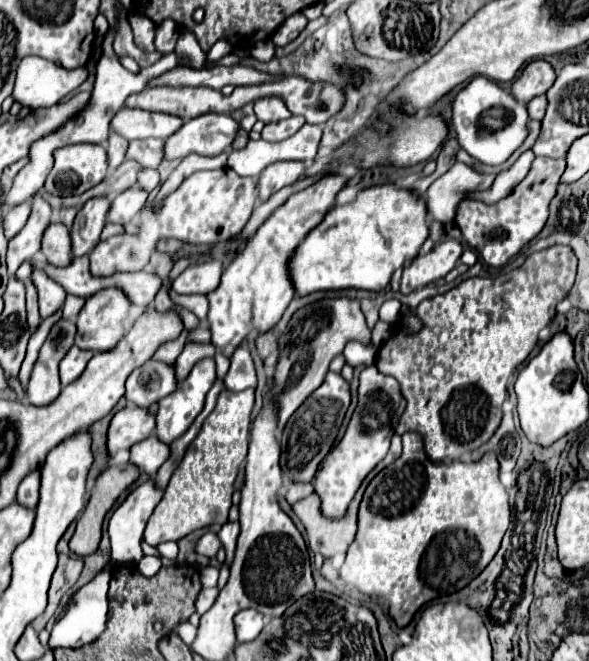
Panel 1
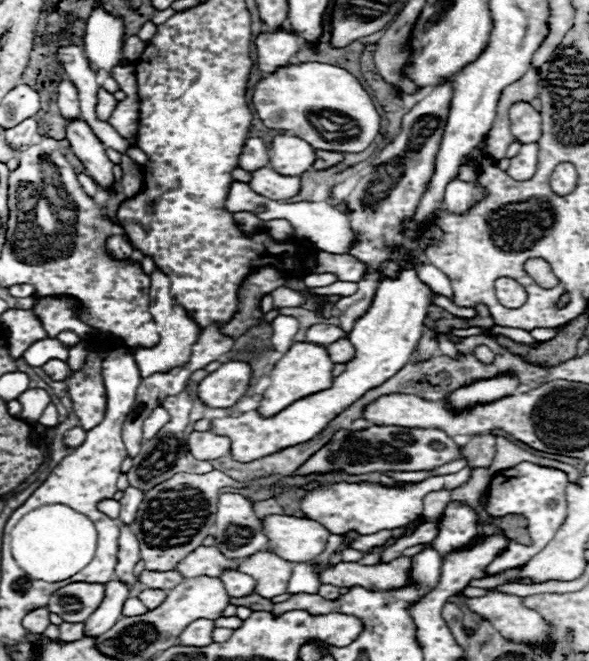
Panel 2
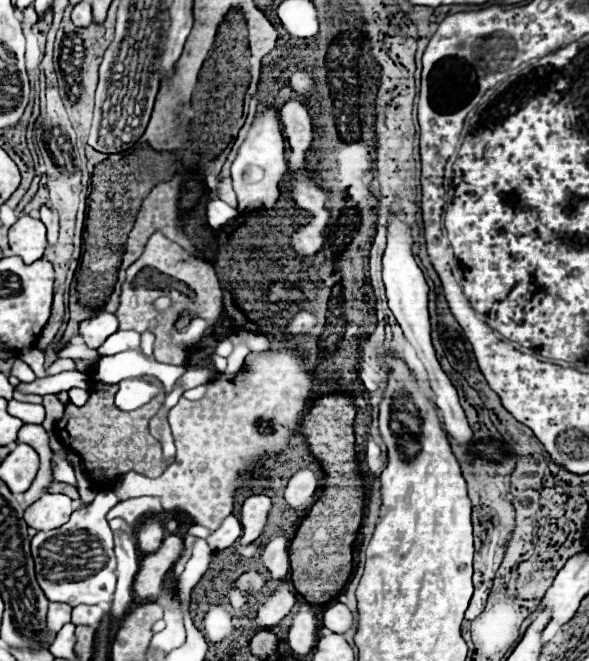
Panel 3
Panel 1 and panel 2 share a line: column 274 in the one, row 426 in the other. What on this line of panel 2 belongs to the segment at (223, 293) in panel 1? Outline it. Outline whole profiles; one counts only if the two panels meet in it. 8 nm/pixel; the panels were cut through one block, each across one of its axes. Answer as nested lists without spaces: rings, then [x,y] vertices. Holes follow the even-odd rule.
[[[402,264],[400,280],[382,280],[380,286],[378,286],[378,274],[374,272],[374,268],[370,268],[366,280],[358,282],[358,292],[342,298],[336,304],[340,328],[346,334],[350,334],[350,342],[354,346],[354,358],[350,360],[350,364],[346,364],[346,372],[334,378],[332,388],[308,396],[306,400],[298,400],[290,404],[290,408],[282,410],[278,416],[272,418],[262,418],[258,416],[256,410],[240,416],[214,418],[210,430],[230,438],[230,458],[234,458],[236,462],[254,462],[274,452],[280,452],[288,446],[302,444],[314,438],[318,432],[326,428],[326,424],[338,412],[342,412],[346,406],[358,400],[366,390],[386,382],[390,376],[394,376],[394,372],[398,372],[398,368],[402,368],[402,364],[410,360],[410,356],[418,346],[418,340],[422,338],[424,318],[428,316],[428,306],[432,296],[434,292],[418,280],[416,272],[412,270],[412,264]]]

